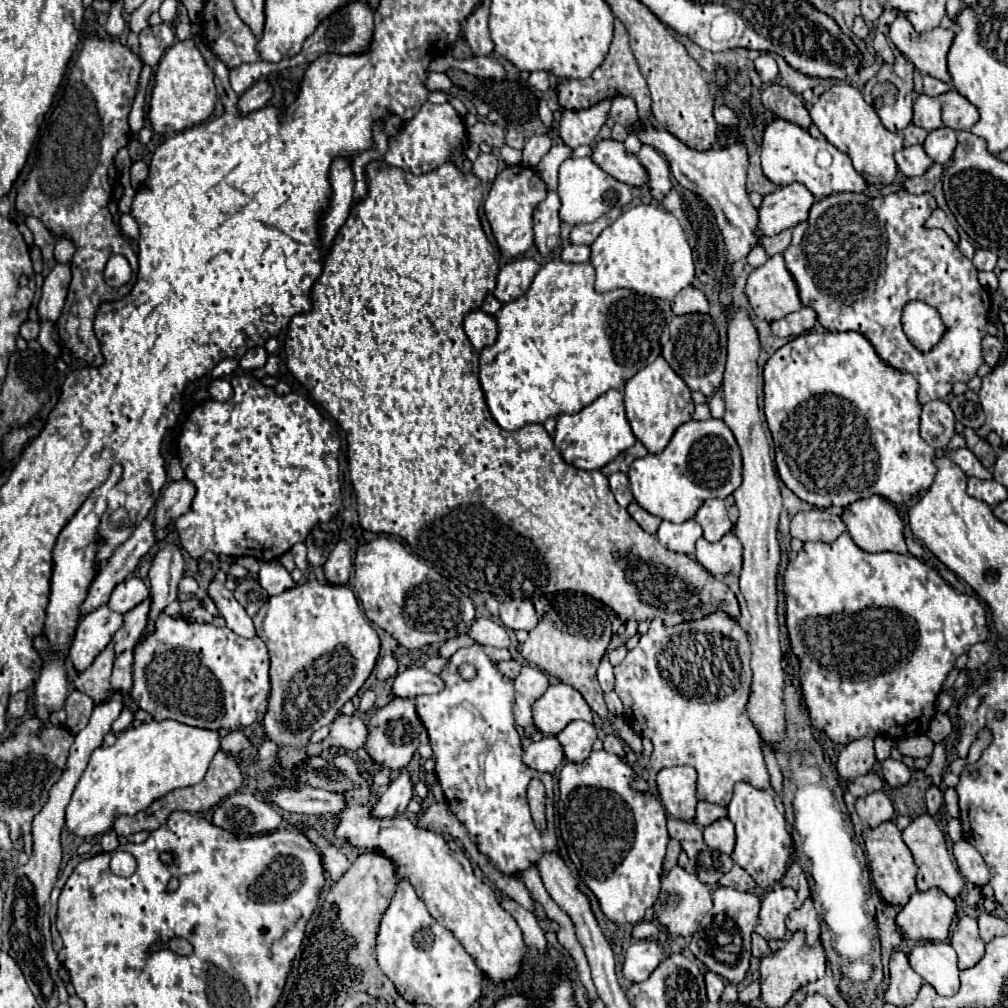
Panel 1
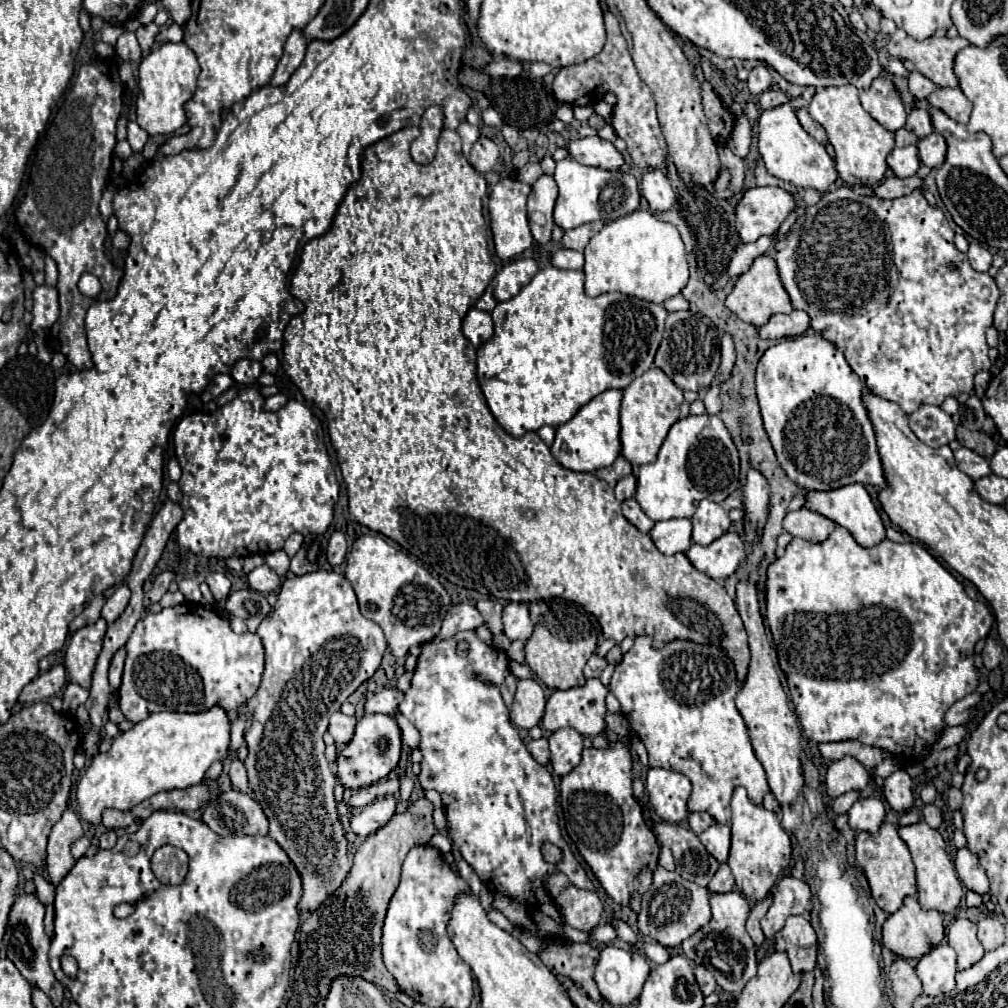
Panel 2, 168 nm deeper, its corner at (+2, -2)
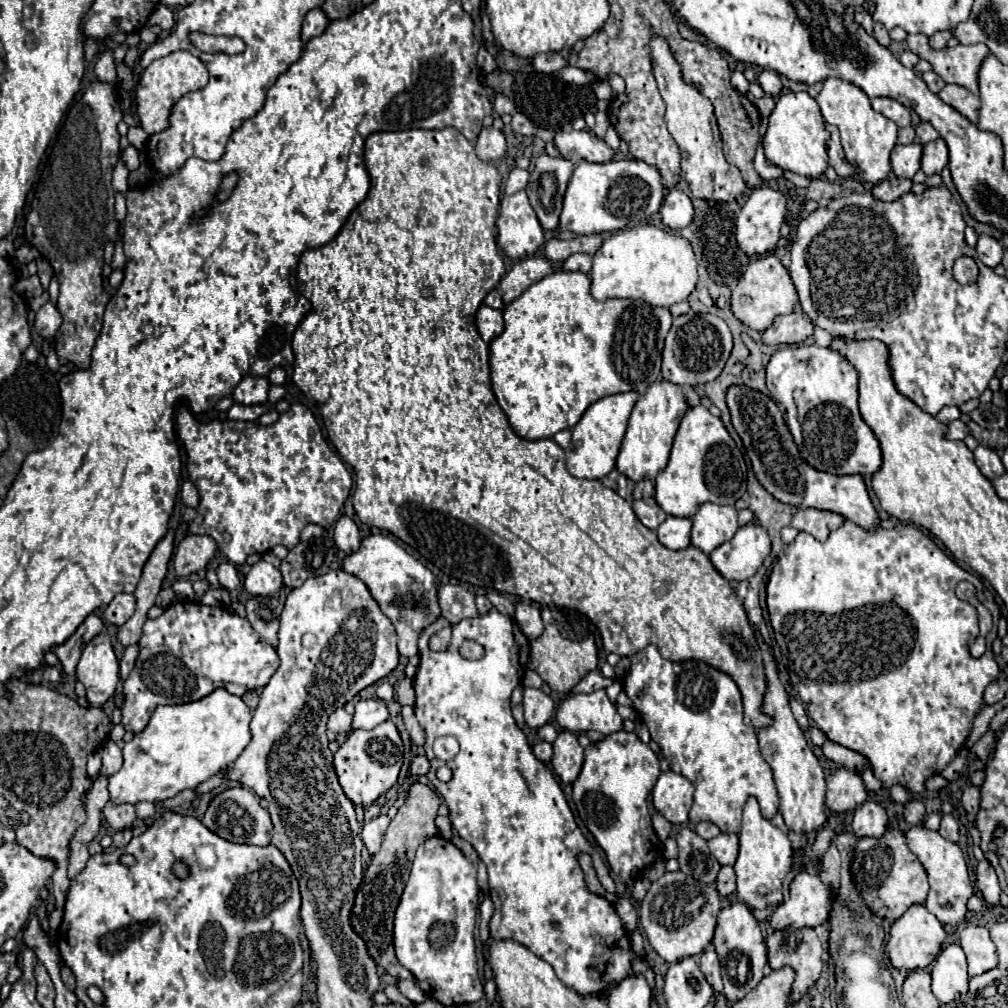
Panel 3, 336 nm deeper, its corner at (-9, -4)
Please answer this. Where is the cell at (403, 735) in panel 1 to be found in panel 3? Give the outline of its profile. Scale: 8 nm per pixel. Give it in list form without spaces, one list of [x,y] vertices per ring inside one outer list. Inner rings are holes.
[[[388,719],[370,731],[350,731],[348,739],[334,753],[334,769],[344,795],[358,807],[372,805],[380,795],[384,795],[398,779],[402,767],[402,739],[396,725]]]

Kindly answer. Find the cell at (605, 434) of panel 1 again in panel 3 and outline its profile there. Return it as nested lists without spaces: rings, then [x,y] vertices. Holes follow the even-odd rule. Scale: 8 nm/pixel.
[[[636,391],[608,395],[608,397],[602,397],[600,401],[592,403],[586,409],[584,417],[572,429],[572,443],[566,449],[566,467],[574,477],[602,479],[614,469],[618,449],[620,449],[622,437],[626,433],[626,423],[628,423],[630,411],[634,409],[638,397],[640,397],[640,393],[636,393]]]

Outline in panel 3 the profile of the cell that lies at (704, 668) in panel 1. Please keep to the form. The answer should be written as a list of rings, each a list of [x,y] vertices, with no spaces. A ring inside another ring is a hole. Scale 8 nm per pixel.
[[[648,645],[632,657],[624,691],[652,739],[660,745],[670,769],[684,775],[696,787],[690,825],[710,821],[722,833],[738,833],[742,807],[748,797],[758,799],[762,817],[772,819],[776,815],[778,793],[772,771],[760,755],[756,731],[742,721],[740,691],[726,673],[702,661],[668,661],[654,645]]]

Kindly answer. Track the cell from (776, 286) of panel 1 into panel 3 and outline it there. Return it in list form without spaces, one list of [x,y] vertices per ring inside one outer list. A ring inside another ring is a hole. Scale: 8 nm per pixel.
[[[766,255],[756,259],[748,265],[748,269],[740,275],[738,285],[732,289],[732,313],[734,317],[756,331],[766,331],[776,315],[786,315],[794,311],[794,305],[798,301],[798,293],[792,285],[792,279],[788,271],[782,267],[782,263],[774,255]]]

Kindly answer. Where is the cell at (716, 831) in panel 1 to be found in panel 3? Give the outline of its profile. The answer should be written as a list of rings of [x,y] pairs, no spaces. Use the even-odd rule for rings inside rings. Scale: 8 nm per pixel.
[[[720,833],[718,837],[708,841],[708,847],[720,865],[734,865],[738,857],[738,835]]]

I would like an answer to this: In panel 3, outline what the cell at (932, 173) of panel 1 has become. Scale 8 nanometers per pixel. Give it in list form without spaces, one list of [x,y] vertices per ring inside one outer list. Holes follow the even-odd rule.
[[[888,177],[880,183],[874,185],[872,195],[880,201],[896,201],[898,197],[902,197],[904,193],[908,193],[912,187],[910,179],[898,179],[898,177]]]

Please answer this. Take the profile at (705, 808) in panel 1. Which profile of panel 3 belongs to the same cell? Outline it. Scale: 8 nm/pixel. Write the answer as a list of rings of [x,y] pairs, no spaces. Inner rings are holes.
[[[706,821],[698,823],[698,825],[694,827],[694,831],[696,831],[700,837],[704,837],[706,841],[708,841],[708,839],[714,839],[714,837],[720,833],[720,829],[718,829],[716,825],[712,825],[712,823],[706,823]]]

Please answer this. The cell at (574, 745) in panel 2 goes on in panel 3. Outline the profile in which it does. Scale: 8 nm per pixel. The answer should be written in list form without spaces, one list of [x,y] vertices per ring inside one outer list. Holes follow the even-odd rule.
[[[562,731],[556,741],[552,743],[554,755],[552,755],[552,767],[556,775],[562,779],[562,783],[574,783],[582,769],[584,761],[584,749],[578,745],[576,737],[568,731]]]

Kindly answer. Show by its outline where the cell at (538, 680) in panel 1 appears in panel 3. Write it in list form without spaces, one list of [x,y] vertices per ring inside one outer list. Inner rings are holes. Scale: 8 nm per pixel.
[[[526,687],[524,689],[524,719],[526,725],[532,729],[538,729],[550,721],[550,715],[554,711],[554,701],[544,695],[540,689]]]

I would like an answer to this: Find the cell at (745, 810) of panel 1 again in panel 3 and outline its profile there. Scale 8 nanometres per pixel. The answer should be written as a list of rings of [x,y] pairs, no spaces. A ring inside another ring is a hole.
[[[750,797],[744,805],[744,817],[742,817],[742,831],[740,837],[740,853],[734,863],[736,871],[736,895],[742,903],[746,903],[750,909],[766,909],[770,905],[782,903],[782,881],[792,869],[792,845],[778,827],[774,827],[768,819],[760,815],[758,801]]]

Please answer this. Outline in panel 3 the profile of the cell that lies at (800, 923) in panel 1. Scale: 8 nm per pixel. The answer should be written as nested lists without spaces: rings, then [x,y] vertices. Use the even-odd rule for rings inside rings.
[[[780,929],[780,931],[770,931],[766,937],[766,947],[768,947],[768,963],[772,969],[782,969],[782,967],[792,967],[796,977],[792,983],[792,993],[788,995],[788,1003],[796,1003],[806,995],[806,991],[818,981],[822,973],[822,945],[814,929]]]

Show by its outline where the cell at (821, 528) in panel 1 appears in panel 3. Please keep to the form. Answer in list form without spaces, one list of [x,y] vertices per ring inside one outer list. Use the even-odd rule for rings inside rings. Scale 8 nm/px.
[[[798,509],[792,517],[792,527],[814,535],[818,541],[826,541],[830,531],[838,529],[844,523],[844,517],[832,511],[820,509]]]

